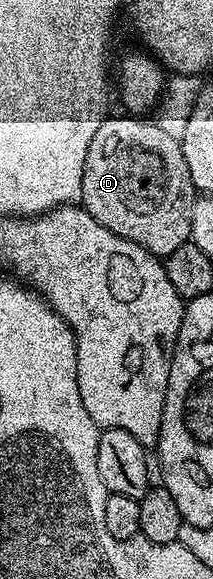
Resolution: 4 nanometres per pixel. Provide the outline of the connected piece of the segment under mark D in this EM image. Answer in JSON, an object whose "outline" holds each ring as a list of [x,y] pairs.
{"outline":[[[124,116],[125,118],[102,117],[99,128],[95,131],[95,136],[91,140],[91,148],[87,148],[87,160],[83,160],[83,188],[79,199],[80,205],[84,206],[87,213],[92,218],[99,220],[103,228],[118,234],[123,240],[131,240],[139,244],[147,252],[151,252],[156,257],[164,260],[175,248],[179,248],[184,242],[191,238],[191,216],[193,215],[193,203],[195,201],[195,191],[191,172],[187,168],[187,160],[183,160],[183,148],[176,137],[173,138],[164,130],[164,125],[156,126],[153,122],[144,122],[146,119],[141,116]]]}

